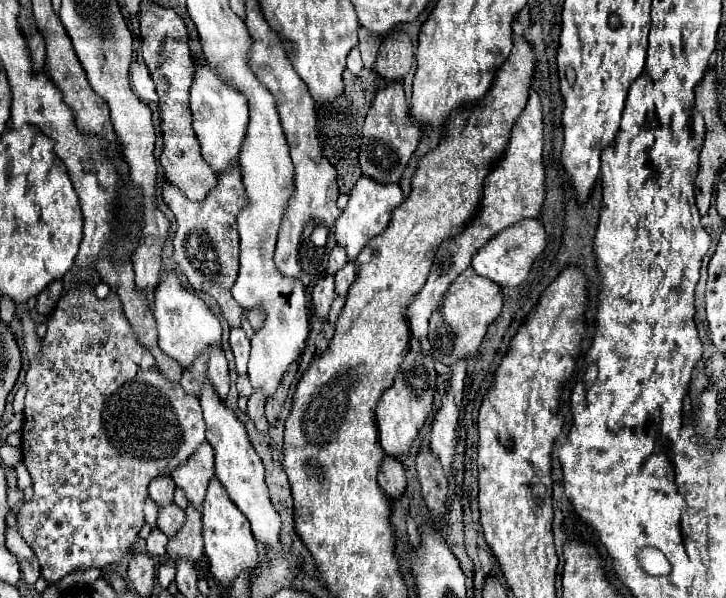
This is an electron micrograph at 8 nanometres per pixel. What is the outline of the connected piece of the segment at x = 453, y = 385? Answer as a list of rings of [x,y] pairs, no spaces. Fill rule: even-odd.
[[[461,360],[451,366],[453,378],[447,386],[447,392],[441,400],[441,408],[435,414],[431,428],[431,450],[439,458],[441,468],[447,478],[451,478],[453,456],[455,456],[455,428],[459,412],[463,406],[463,386],[465,386],[465,368],[467,360]]]

